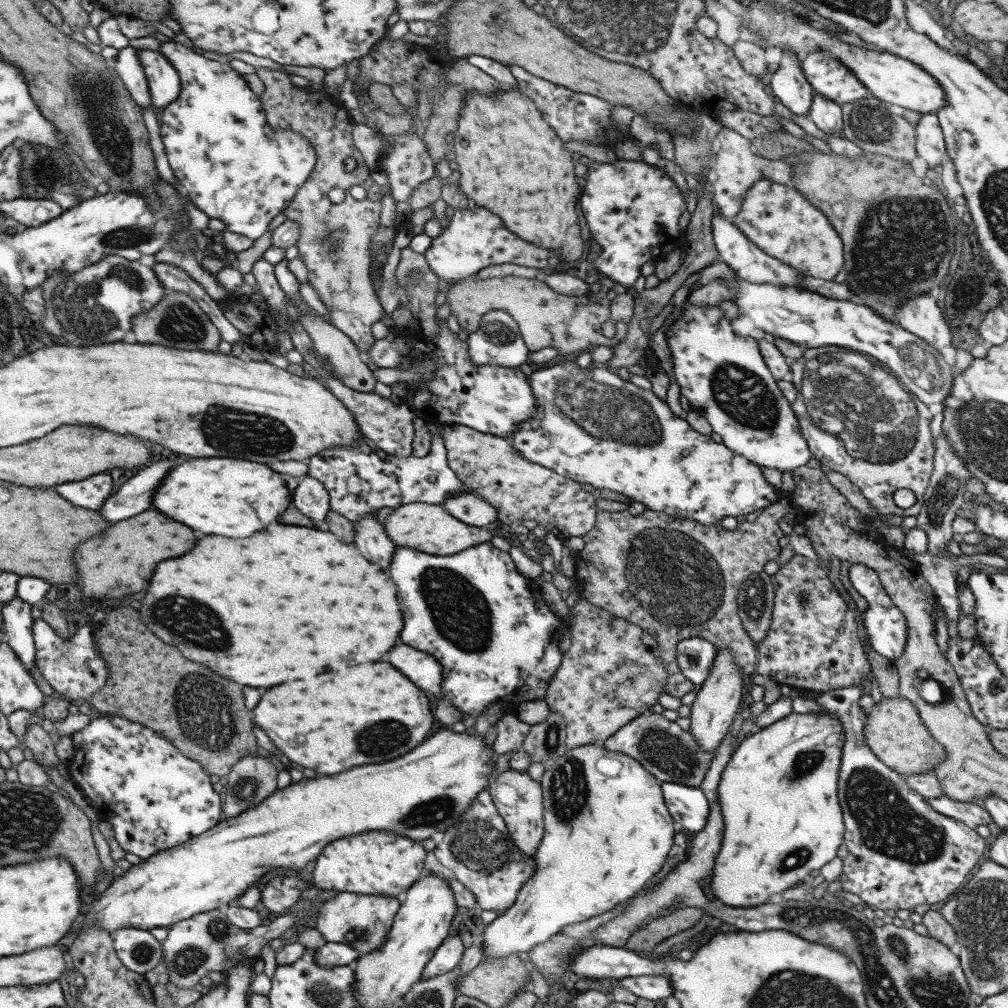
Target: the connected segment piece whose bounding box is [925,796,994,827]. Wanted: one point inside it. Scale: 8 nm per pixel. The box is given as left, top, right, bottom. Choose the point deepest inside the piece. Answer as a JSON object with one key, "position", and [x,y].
{"position":[963,812]}

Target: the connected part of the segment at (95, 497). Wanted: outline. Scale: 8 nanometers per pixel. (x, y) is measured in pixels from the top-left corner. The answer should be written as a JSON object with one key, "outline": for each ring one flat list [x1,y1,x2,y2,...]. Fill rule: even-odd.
{"outline":[[96,474,86,480,80,479,80,482,72,481,62,486,56,485,54,489,76,506,98,510,102,508,108,494,112,494,112,478,108,474]]}

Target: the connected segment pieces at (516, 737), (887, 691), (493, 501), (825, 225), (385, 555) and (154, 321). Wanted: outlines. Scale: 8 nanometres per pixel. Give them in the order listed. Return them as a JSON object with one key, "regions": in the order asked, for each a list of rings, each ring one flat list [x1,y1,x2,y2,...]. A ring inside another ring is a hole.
{"regions":[[[513,709,503,714,496,726,496,739,493,742,492,750,494,755,491,764,495,764,500,754,518,751,523,746,524,738,530,732,531,725,522,722]],[[872,648,865,650,865,656,871,665,871,677,878,683,884,697,899,696,899,672,893,661,881,656]],[[456,423,443,425,441,433,447,450,448,466,468,490,498,510,497,518,502,523,512,525,518,521,535,520,548,533,562,539,584,537,594,528,599,514,597,494,581,489,579,482,528,461,509,439,481,433]],[[760,178,746,193,742,210,732,222,760,250,788,264,802,275,832,281,844,268,843,242,838,238,838,232,826,216,792,186]],[[376,513,367,515,356,523,354,540,364,558,368,558,368,562,378,564,386,572,390,568,390,560,395,554,396,547,376,516]],[[166,289,160,303,132,318,132,332,140,344,160,344,178,350,206,350,214,353,218,351,218,344,222,340,219,330,200,310,198,303,186,293,174,289]]]}

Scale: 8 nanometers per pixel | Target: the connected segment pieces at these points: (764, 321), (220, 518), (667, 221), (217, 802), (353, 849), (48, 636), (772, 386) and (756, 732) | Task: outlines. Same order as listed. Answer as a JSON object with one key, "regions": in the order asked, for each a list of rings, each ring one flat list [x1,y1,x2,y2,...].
{"regions":[[[738,275,734,278,732,283,720,278,713,281,720,282,728,290,736,290,736,299,731,301,738,306,741,314,751,319,756,329,764,330,767,337,784,338,805,348,832,345,858,353,866,352,889,366,906,390,926,405,943,404,950,395,954,376,941,353,915,334,875,314,869,306,848,299,828,298,800,287,753,283]],[[194,458,190,462,174,466,168,476,162,480,158,490,154,492,152,506,160,514,188,526,194,530,196,538,202,536,228,536,228,538,246,538,256,530,262,530,278,520,278,516,288,508,290,494,280,474,270,470,264,464,238,460,238,458]],[[622,159,610,163,594,161,587,167,586,177,580,180,582,190,579,197,582,216,592,238,600,246,600,253,592,264,594,270,606,274,613,284,631,289,642,275,642,266,646,262,657,263,676,250,687,250,686,230,678,225,678,218,686,210,685,196,664,169,658,169,644,161]],[[106,715,94,717,71,738,75,751,68,762,69,778,86,793,93,810,98,810,102,820,112,818,115,838,125,852,144,860,210,830,222,820,224,797,213,790,210,774,204,772,200,762,186,758,160,732,140,722]],[[366,831,338,838,326,845,315,860,312,870,311,893,322,889,336,889,336,892,377,894,402,897,424,874,424,860,427,851,421,841,390,831]],[[44,619,33,622,36,650,35,665,54,692,70,703,90,702,92,695,108,680,108,667,97,650,94,624,90,621,72,626,67,634,58,634]],[[687,299,681,316,674,321,665,335,673,361,673,376,680,387,680,394,686,396,692,410,702,414,712,430,720,434,722,444,750,462,776,468,782,473,790,473,814,457,801,433,792,404,782,394,777,380,772,377,762,354,759,353,758,341,750,336,734,334,731,320,726,318,720,304,704,310,690,304]],[[824,710,824,712,812,712,812,714,794,713,788,714,786,718,781,718,778,722,773,722,770,726,763,729,753,729,743,734,735,745,735,750,730,757,717,788,717,798,722,816,724,816,724,839,722,847,716,855,714,868,711,870,711,876,707,881,707,891,713,894,718,900,721,900,728,906,734,908,752,908,773,901,774,894,778,894,775,899,779,899,784,890,791,889,798,884,799,880,806,880,812,870,821,869,837,856,837,850,843,843,845,824,843,822,843,812,839,804,838,795,838,777,840,770,840,757,844,748,844,728,842,722,836,718,834,712]]]}

